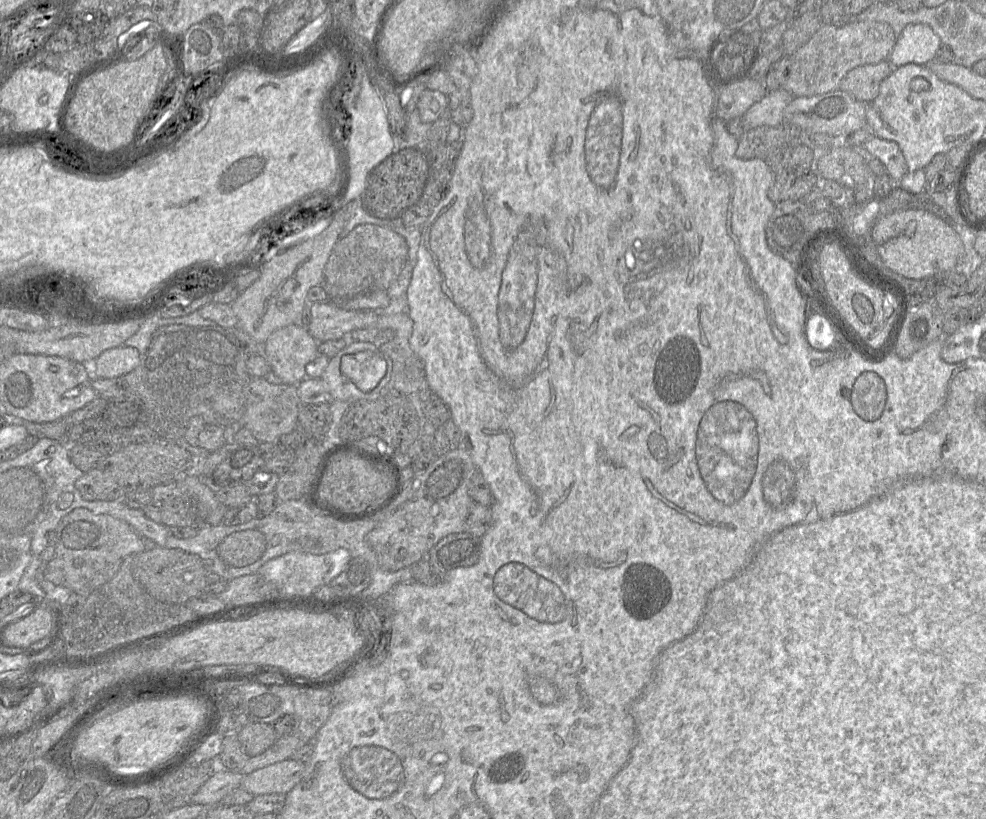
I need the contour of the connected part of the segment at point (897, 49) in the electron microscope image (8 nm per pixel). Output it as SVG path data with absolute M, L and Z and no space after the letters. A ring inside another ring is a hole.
M911 23L896 37L888 61L893 67L908 63L927 65L935 58L940 45L940 38L929 25Z

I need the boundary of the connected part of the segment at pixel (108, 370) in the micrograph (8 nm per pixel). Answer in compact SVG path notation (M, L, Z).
M126 345L102 352L91 364L92 378L118 378L134 370L140 362L137 349Z

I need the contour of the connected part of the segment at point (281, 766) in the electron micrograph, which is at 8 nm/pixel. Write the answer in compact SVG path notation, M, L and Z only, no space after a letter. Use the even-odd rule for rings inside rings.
M289 758L243 776L239 788L254 796L273 793L286 795L300 782L304 771L303 762Z

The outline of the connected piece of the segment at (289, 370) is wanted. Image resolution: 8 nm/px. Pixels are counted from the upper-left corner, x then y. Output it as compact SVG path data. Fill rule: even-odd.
M293 323L272 332L262 346L262 354L266 357L271 371L283 381L282 384L298 385L307 377L306 365L319 354L318 344L305 326Z

